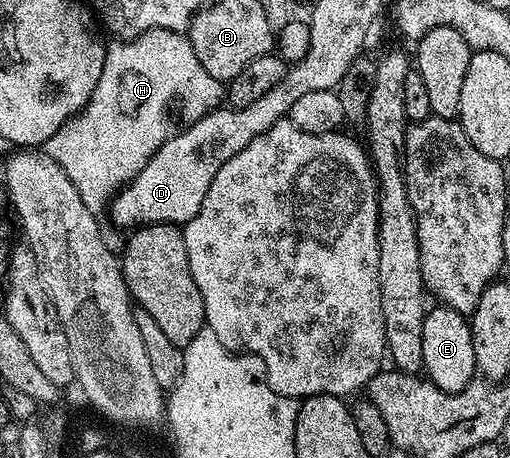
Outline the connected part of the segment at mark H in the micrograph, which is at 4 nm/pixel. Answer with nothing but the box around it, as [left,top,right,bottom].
[42,28,226,214]

